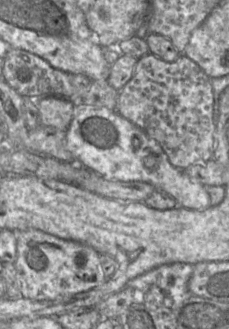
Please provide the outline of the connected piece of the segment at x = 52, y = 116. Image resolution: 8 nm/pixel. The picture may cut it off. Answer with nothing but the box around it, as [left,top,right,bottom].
[37,96,78,131]

